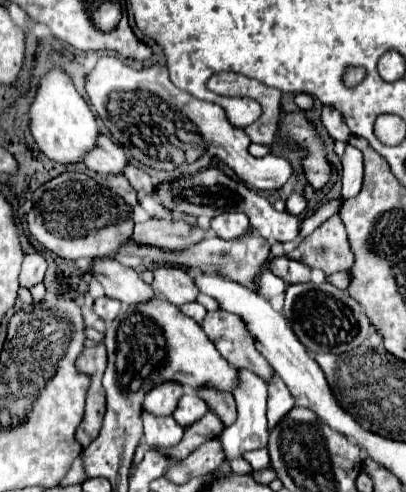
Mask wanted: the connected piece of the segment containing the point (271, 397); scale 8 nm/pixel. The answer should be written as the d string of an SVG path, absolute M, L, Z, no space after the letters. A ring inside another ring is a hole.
M274 372L272 380L268 382L268 426L274 426L274 422L282 420L282 416L286 416L292 406L294 406L294 398L288 386Z

